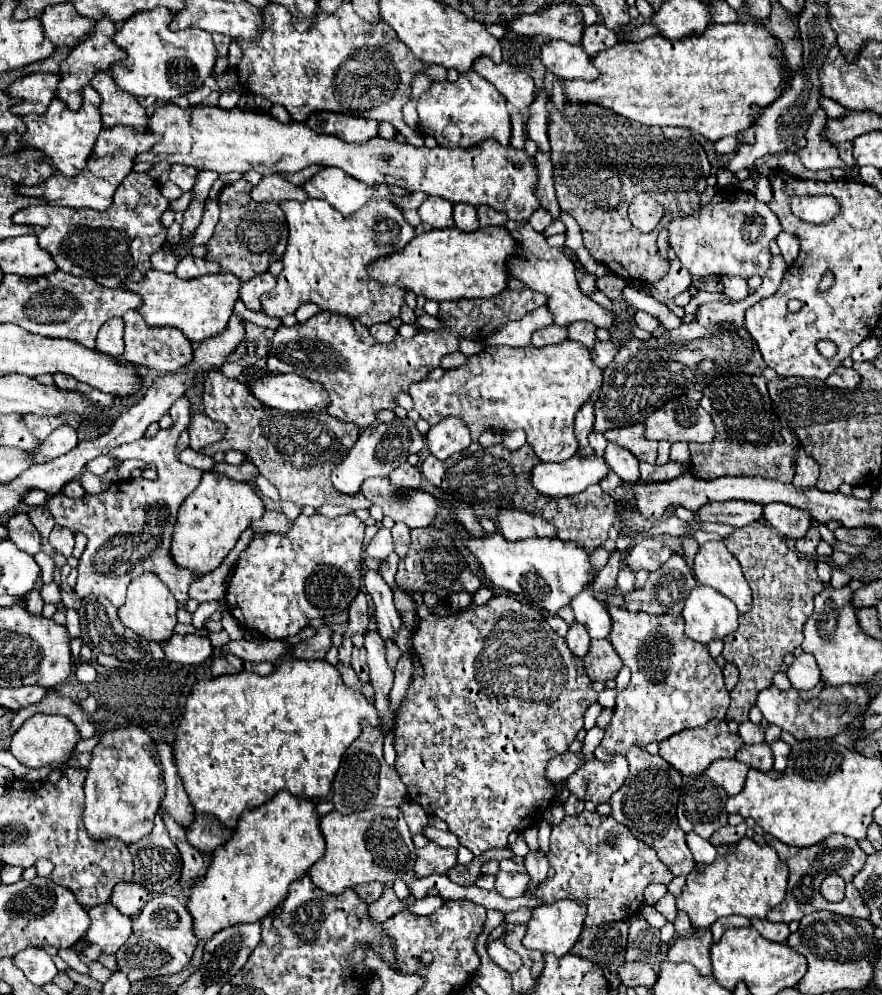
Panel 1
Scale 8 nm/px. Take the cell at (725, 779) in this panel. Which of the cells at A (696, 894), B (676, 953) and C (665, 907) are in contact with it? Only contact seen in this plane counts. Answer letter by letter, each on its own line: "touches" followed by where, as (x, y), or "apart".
A: apart
B: apart
C: apart

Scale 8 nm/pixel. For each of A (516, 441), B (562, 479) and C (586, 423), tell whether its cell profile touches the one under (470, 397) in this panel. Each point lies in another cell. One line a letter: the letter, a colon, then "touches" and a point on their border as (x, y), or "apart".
A: touches (517, 429)
B: touches (558, 462)
C: touches (573, 423)

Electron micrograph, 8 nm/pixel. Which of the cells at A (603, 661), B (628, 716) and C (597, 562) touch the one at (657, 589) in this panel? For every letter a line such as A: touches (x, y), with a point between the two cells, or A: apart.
A: apart
B: touches (648, 613)
C: apart

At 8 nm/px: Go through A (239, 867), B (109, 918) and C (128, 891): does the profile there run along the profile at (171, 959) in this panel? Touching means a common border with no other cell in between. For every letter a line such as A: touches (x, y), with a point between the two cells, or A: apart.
A: touches (192, 920)
B: touches (128, 938)
C: touches (142, 908)

